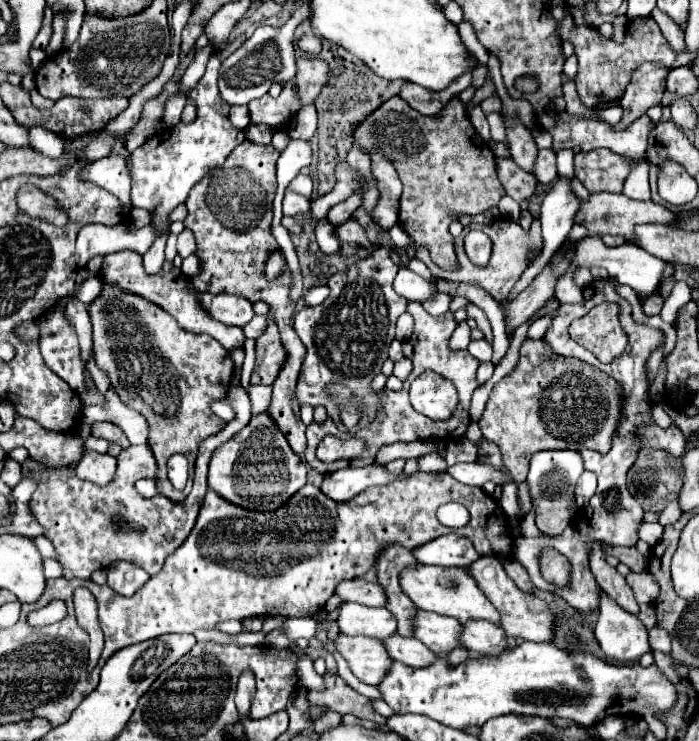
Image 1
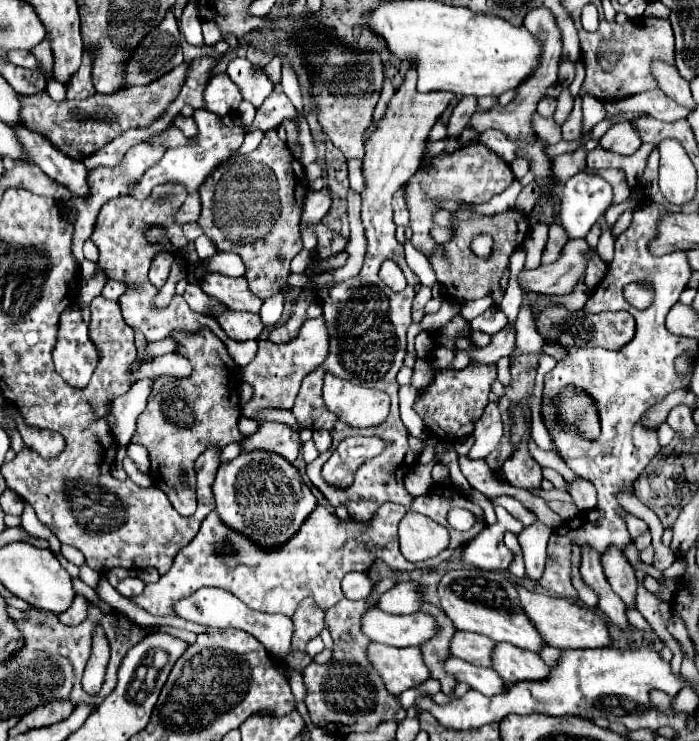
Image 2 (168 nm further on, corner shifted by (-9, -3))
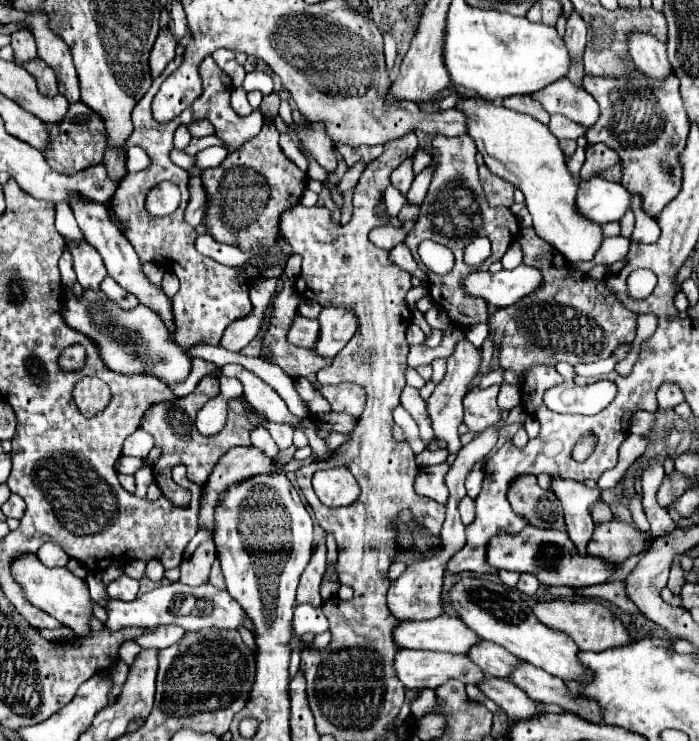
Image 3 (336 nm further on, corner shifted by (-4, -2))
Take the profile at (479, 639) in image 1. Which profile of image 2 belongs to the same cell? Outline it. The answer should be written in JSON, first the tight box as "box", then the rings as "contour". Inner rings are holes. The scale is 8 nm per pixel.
{"box":[491,643,547,683],"contour":[[[495,643],[491,655],[491,667],[507,681],[517,683],[523,679],[543,679],[547,665],[537,653],[523,651],[511,643]]]}

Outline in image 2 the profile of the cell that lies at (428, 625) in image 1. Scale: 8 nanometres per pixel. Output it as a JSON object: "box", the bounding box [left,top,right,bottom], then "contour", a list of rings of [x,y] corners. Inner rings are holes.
{"box":[449,631,495,667],"contour":[[[455,631],[453,639],[449,643],[449,651],[451,651],[451,655],[455,655],[463,661],[469,661],[469,663],[481,665],[481,667],[489,667],[493,645],[495,645],[495,641],[491,641],[479,633]]]}

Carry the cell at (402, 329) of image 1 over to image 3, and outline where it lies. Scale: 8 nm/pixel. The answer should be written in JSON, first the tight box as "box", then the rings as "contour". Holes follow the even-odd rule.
{"box":[384,184,407,217],"contour":[[[392,184],[387,187],[384,194],[384,200],[388,213],[391,216],[397,217],[402,206],[407,203],[406,198]]]}

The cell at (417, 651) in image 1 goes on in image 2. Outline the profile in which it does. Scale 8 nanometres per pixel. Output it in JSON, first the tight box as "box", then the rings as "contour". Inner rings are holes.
{"box":[441,657,505,695],"contour":[[[447,657],[441,665],[447,675],[453,675],[457,681],[467,683],[471,689],[477,689],[483,695],[497,695],[505,687],[505,681],[491,667],[475,667],[457,657]]]}

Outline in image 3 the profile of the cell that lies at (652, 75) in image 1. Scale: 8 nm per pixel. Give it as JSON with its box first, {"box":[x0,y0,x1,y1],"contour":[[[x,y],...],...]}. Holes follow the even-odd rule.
{"box":[580,144,618,178],"contour":[[[594,144],[586,148],[586,162],[580,170],[580,178],[592,178],[592,176],[600,176],[600,172],[608,170],[610,166],[618,164],[618,154],[614,154],[614,150],[610,150],[608,146],[602,144]]]}

